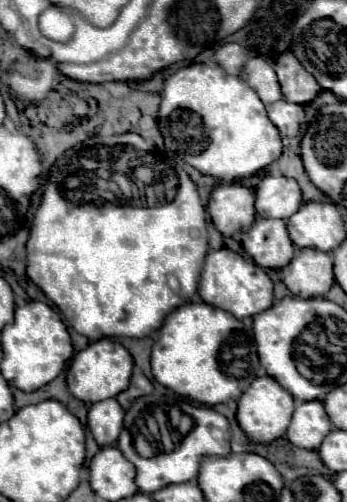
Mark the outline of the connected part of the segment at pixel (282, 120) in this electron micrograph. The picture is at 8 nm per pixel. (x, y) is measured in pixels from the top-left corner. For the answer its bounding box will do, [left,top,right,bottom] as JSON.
[268,100,304,138]

